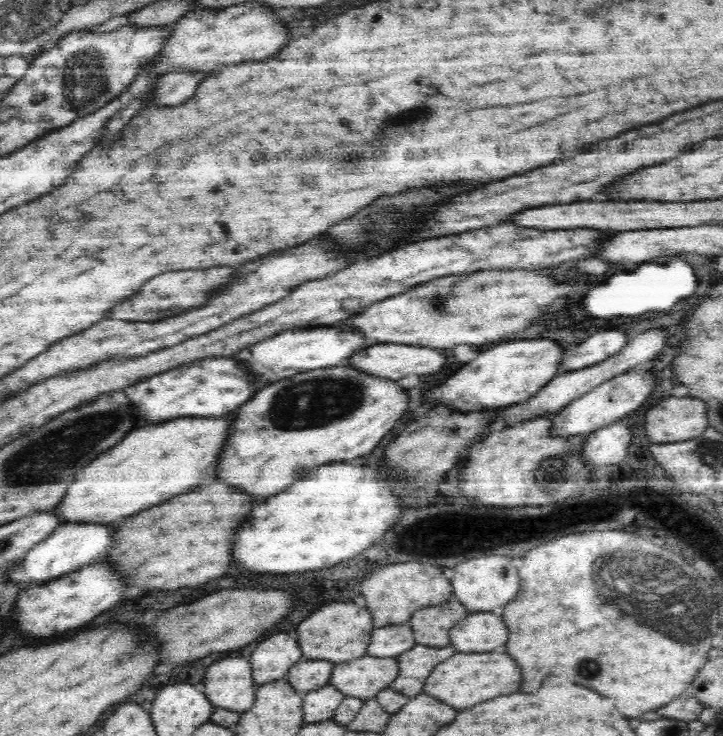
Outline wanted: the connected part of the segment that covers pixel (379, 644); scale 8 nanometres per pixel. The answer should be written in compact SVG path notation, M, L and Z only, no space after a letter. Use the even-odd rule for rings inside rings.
M408 622L398 626L386 626L380 630L374 630L372 642L368 646L370 656L398 656L406 650L410 650L416 644L412 627Z

